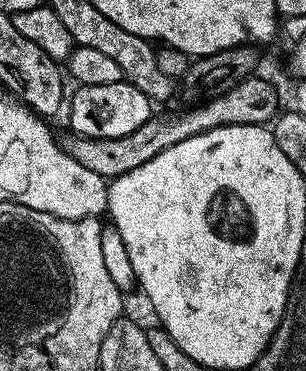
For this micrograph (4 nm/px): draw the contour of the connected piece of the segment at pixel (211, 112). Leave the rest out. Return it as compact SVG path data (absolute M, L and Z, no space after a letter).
M252 74L243 80L233 90L221 94L212 100L205 100L202 104L192 104L184 107L183 113L163 112L153 114L137 130L125 134L121 138L113 138L109 134L103 136L67 136L62 137L61 143L65 151L81 166L93 170L93 174L104 178L111 176L127 176L130 172L138 173L157 154L166 148L177 146L177 142L185 142L185 138L193 138L202 132L208 132L221 126L230 124L261 124L270 125L271 119L279 112L279 96L275 88L267 80L258 80L258 75Z

